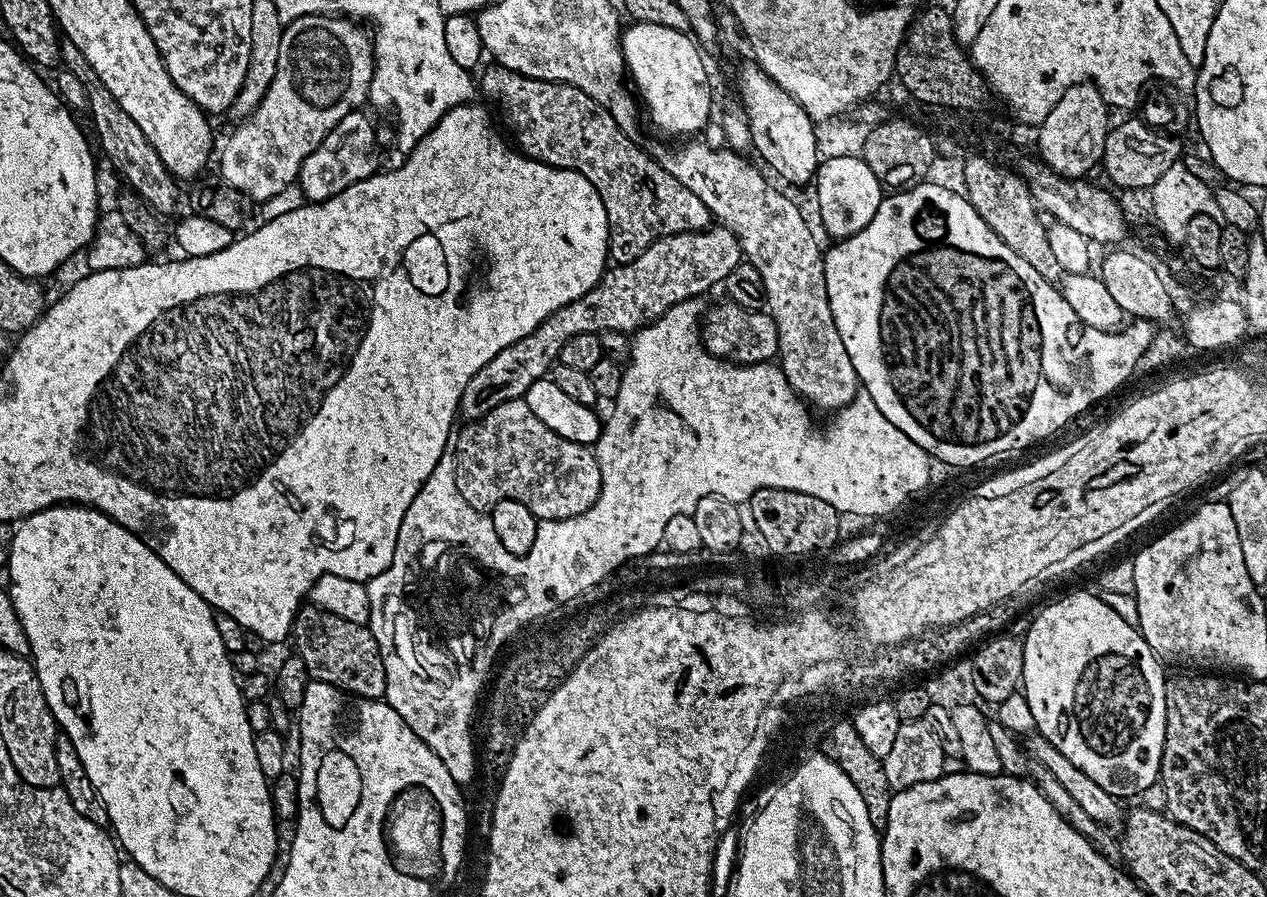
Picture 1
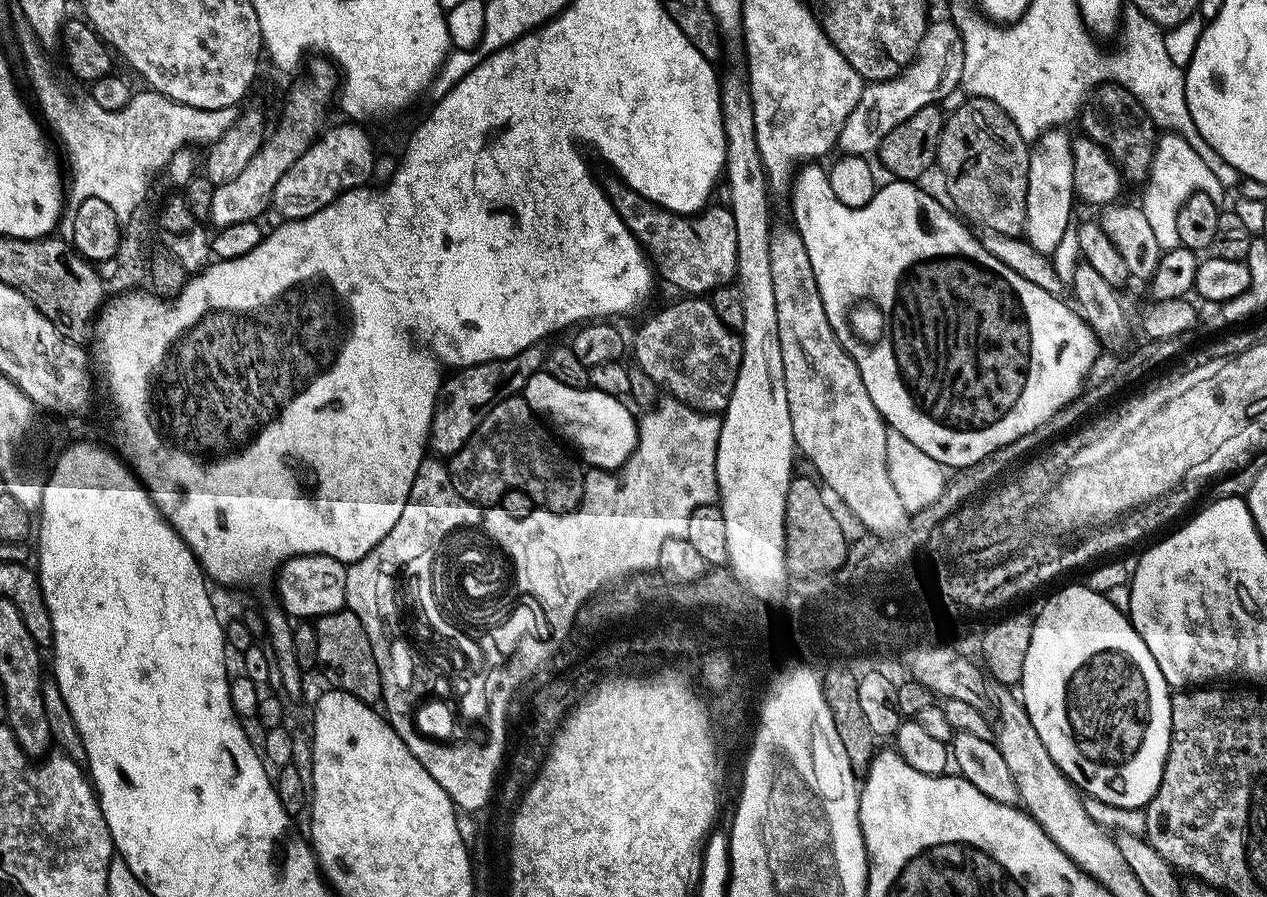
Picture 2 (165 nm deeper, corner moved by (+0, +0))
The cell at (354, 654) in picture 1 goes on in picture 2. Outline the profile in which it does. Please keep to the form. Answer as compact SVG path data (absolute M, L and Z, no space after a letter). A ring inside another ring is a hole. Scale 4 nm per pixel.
M347 610L331 612L325 616L315 617L314 627L316 637L318 638L318 658L316 659L316 663L319 671L324 671L325 678L332 683L329 685L331 685L333 689L358 698L363 704L379 705L382 700L382 678L380 677L378 666L376 665L374 650L370 646L370 638L366 634L366 630L362 626L358 614Z

